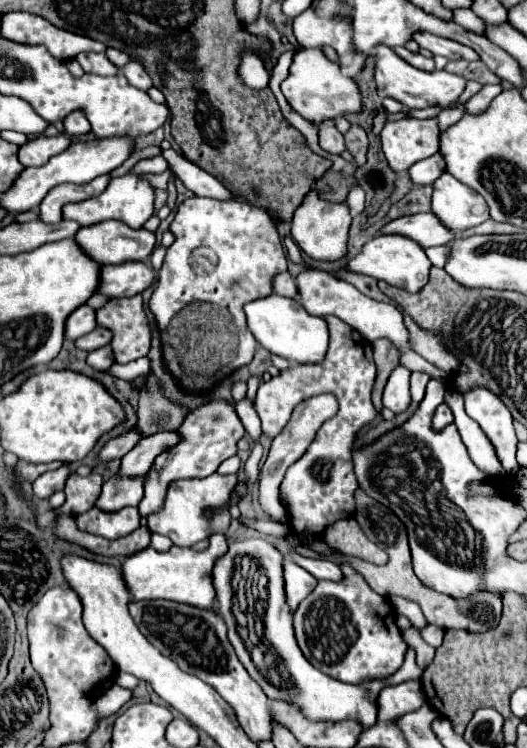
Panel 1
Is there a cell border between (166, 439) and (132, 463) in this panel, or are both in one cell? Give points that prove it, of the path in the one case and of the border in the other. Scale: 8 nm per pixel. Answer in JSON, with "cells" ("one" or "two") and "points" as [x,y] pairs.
{"cells":"one","points":[[136,453]]}

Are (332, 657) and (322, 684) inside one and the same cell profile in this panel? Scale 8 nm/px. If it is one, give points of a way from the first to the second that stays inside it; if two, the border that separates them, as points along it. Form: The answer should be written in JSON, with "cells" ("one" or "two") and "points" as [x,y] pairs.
{"cells":"two","points":[[293,620],[298,645],[306,659],[318,671],[322,671],[322,673],[338,679],[338,681],[351,684],[382,680],[383,678]]}

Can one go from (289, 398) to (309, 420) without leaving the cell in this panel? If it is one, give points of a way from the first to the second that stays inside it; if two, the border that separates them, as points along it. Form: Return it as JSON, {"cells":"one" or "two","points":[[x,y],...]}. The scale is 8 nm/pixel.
{"cells":"two","points":[[282,431],[288,424],[291,414],[298,406],[298,403],[322,393]]}

